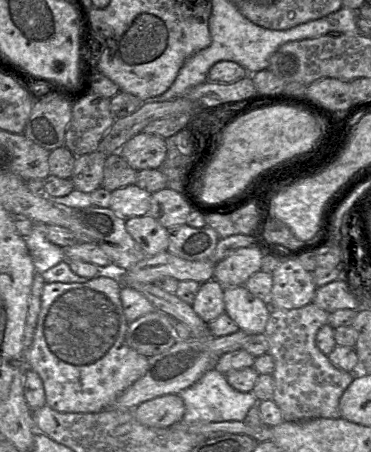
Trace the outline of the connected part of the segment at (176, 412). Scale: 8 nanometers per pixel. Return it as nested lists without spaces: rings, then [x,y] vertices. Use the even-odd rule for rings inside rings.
[[[168,394],[138,405],[132,413],[145,426],[165,428],[183,419],[185,405],[178,394]]]

